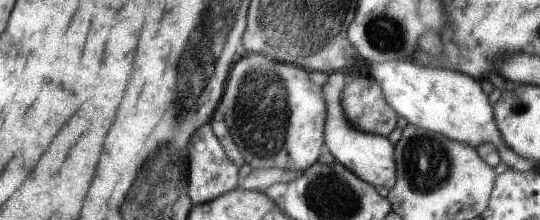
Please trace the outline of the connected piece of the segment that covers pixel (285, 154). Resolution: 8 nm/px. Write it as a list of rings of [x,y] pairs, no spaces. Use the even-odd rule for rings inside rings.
[[[263,54],[245,55],[232,66],[227,91],[220,104],[227,107],[225,121],[244,153],[250,169],[301,170],[316,163],[323,145],[326,103],[322,87],[309,81],[307,70],[270,60]]]

